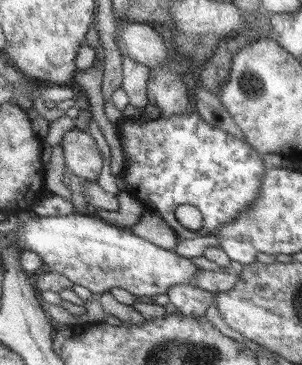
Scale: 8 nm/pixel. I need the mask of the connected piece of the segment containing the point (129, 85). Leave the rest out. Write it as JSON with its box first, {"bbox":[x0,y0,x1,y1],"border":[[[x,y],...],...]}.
{"bbox":[121,55,151,112],"border":[[[123,55],[123,82],[121,87],[131,105],[133,105],[135,109],[142,110],[142,112],[150,102],[146,91],[149,70],[151,70],[151,68],[142,65],[141,63],[136,63]]]}

